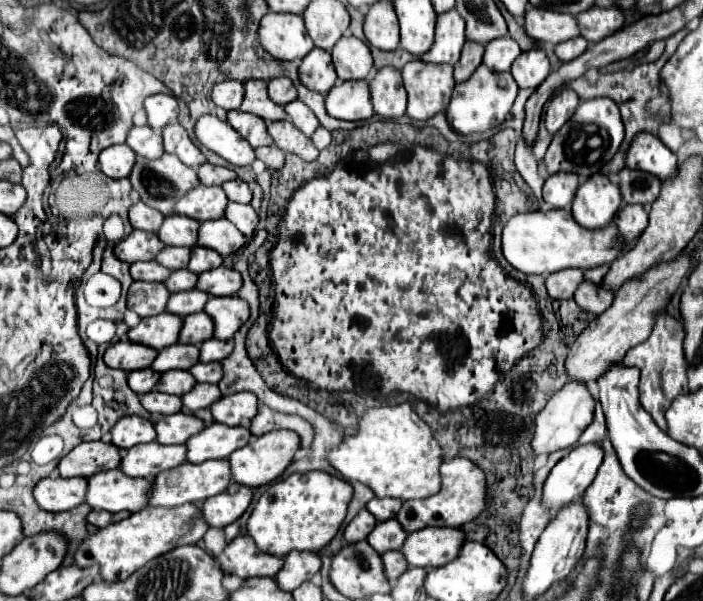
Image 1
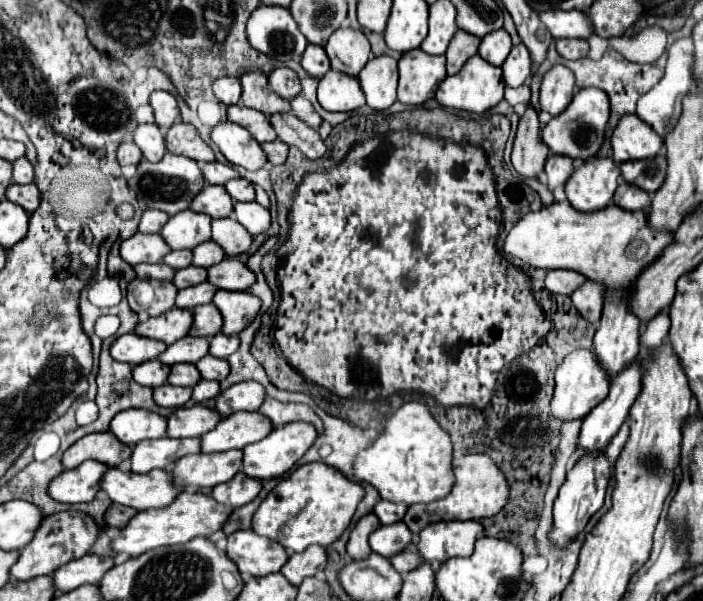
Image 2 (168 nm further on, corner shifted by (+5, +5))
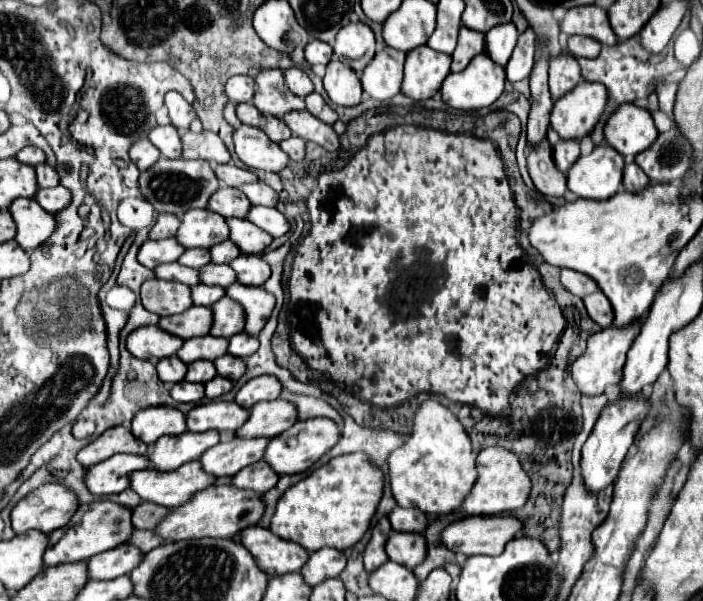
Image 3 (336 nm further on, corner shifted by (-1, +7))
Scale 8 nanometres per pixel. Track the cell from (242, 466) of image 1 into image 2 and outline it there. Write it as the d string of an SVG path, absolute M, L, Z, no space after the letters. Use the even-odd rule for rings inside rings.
M304 421L280 425L266 439L262 439L258 443L250 443L250 445L244 447L242 469L244 469L246 475L256 477L256 479L276 479L276 477L282 477L312 447L312 443L316 441L316 437L318 437L316 427L310 425L310 423L304 423Z

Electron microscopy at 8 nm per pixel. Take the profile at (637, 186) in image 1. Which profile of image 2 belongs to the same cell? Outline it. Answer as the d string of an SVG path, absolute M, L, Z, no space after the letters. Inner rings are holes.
M662 149L656 157L620 163L620 171L626 183L638 185L648 193L654 193L662 187L662 181L666 179L666 153Z

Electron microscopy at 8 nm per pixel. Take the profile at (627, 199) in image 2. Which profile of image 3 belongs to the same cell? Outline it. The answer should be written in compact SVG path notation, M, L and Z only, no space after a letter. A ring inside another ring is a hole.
M630 163L624 169L622 185L624 185L624 191L638 193L638 191L642 191L642 189L646 189L650 185L650 179L644 175L644 171L640 171L640 167L636 167L636 163Z

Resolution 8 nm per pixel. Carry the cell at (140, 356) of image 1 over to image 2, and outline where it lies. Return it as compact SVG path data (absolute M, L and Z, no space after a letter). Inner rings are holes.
M128 333L128 335L118 337L112 343L110 353L116 361L124 361L124 363L130 363L130 365L140 365L144 361L156 359L164 349L166 349L166 345L162 341L154 341L154 339L140 337L136 333Z

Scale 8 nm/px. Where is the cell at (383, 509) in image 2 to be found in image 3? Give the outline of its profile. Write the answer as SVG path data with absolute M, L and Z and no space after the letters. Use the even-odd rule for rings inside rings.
M394 507L388 513L388 519L392 523L394 531L424 531L428 527L428 519L426 513L418 511L416 507Z

